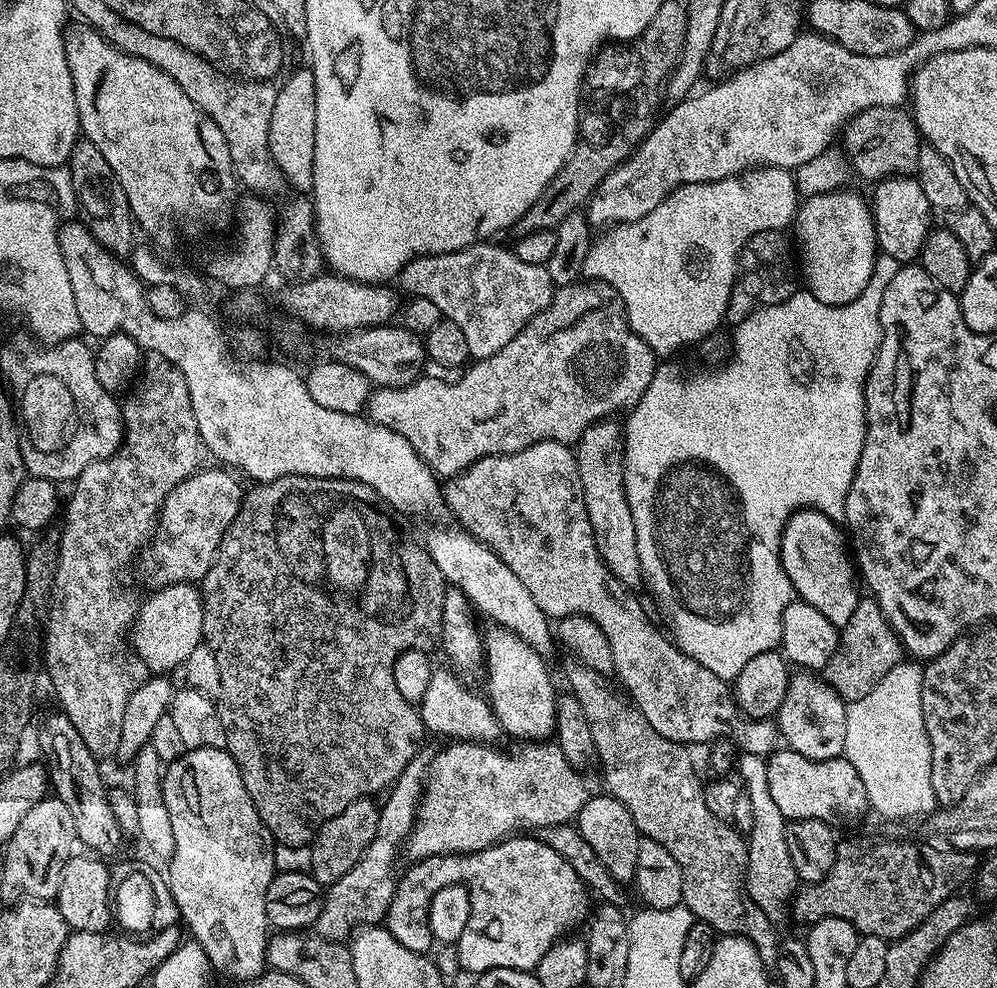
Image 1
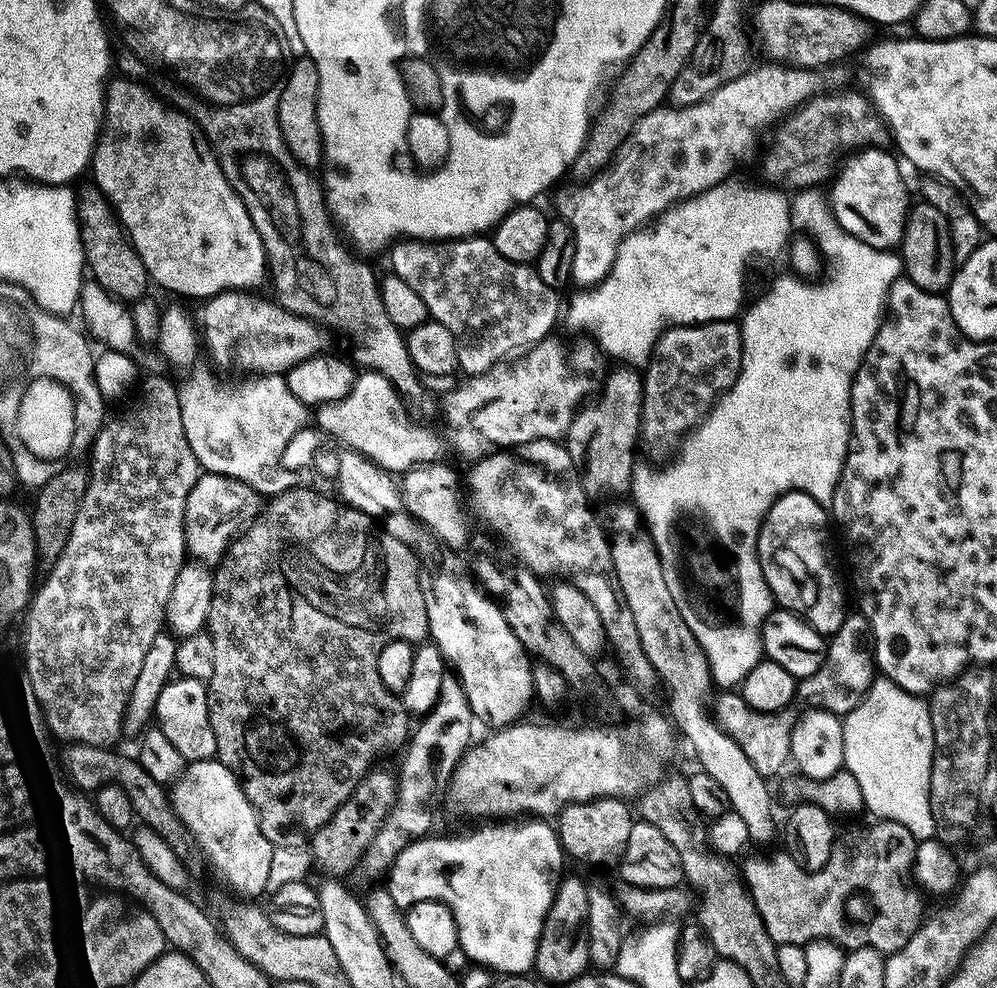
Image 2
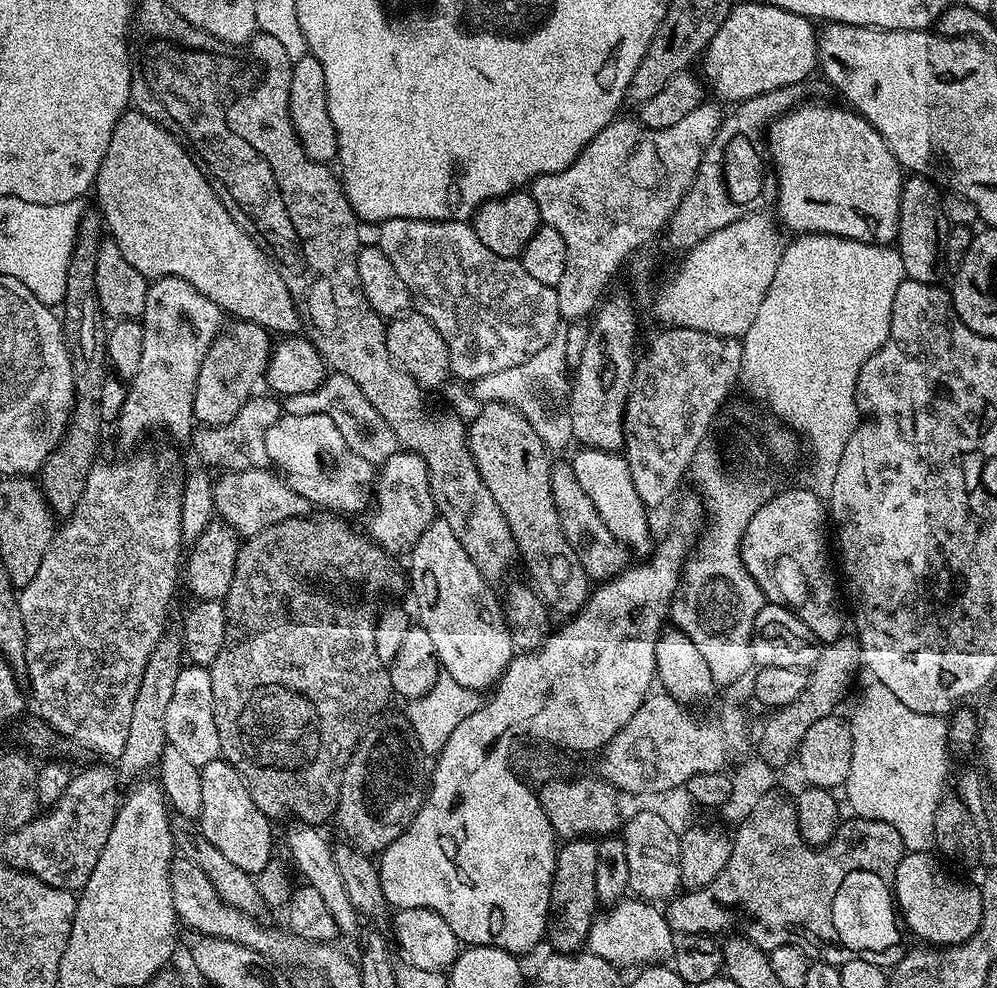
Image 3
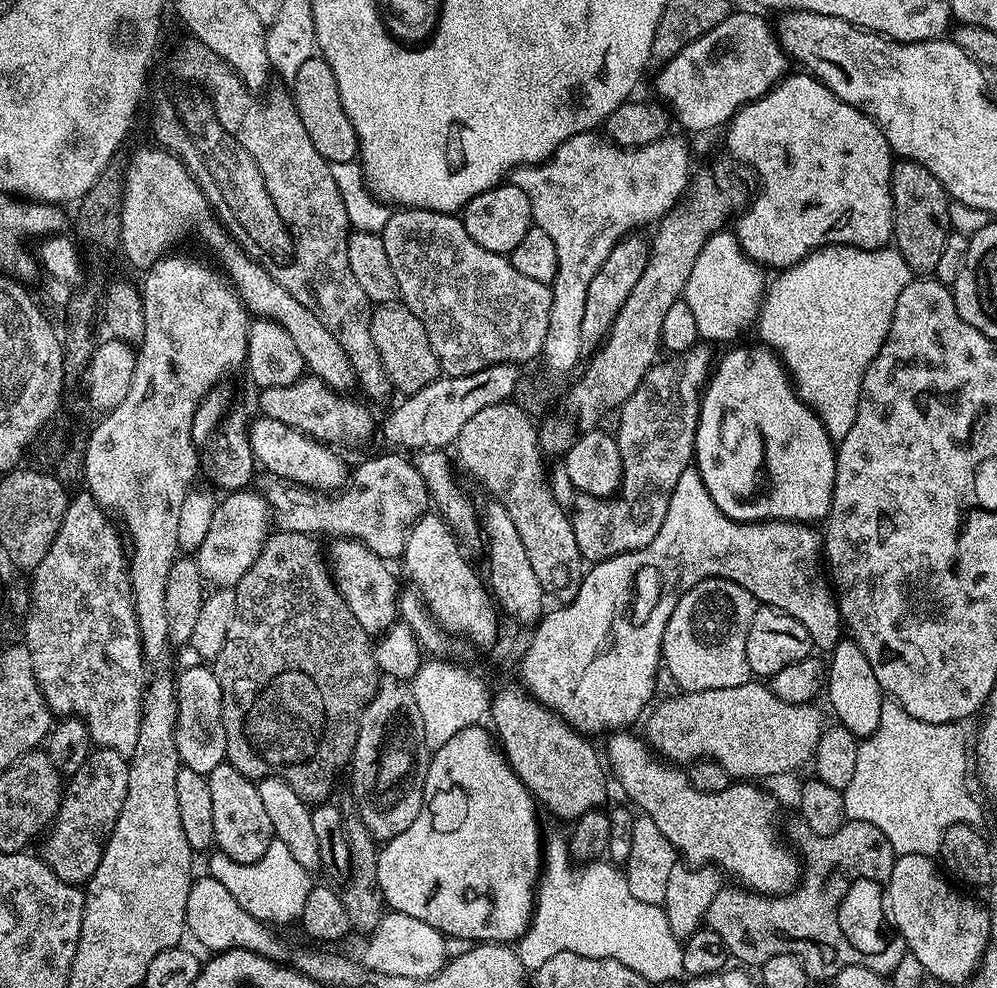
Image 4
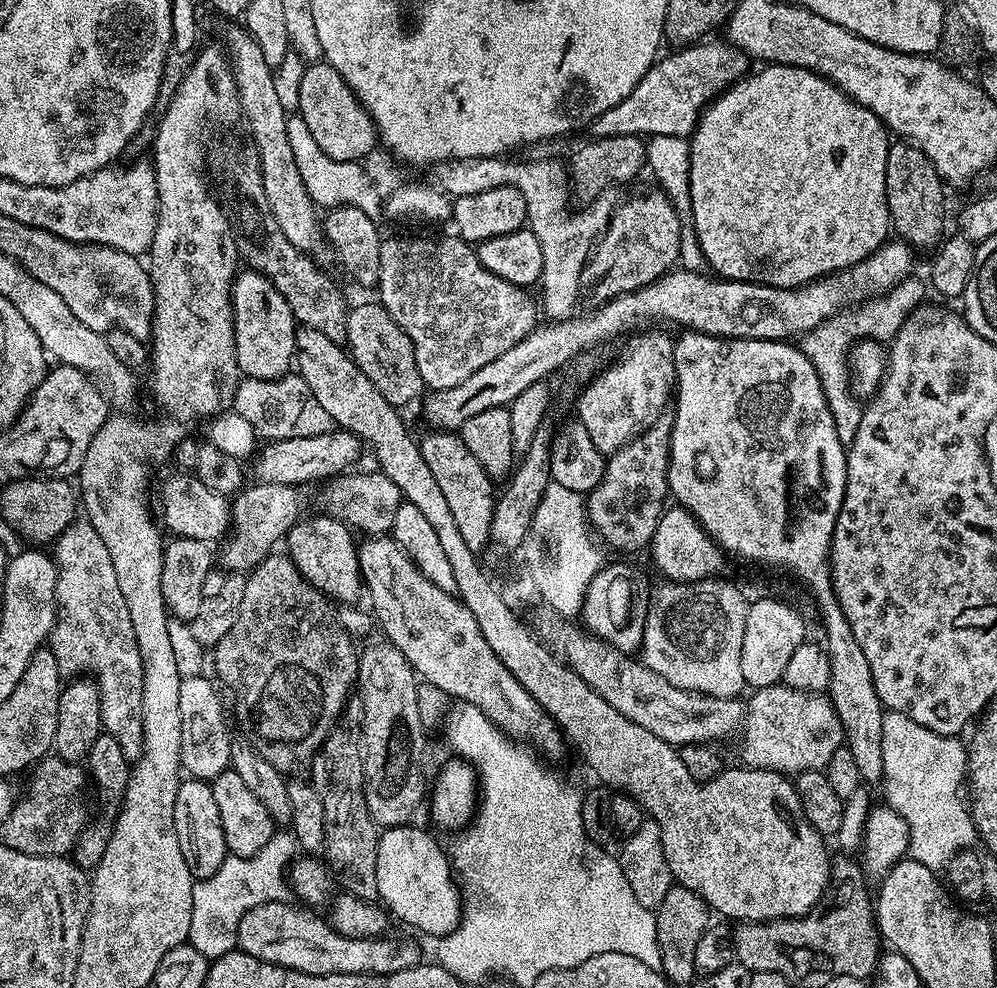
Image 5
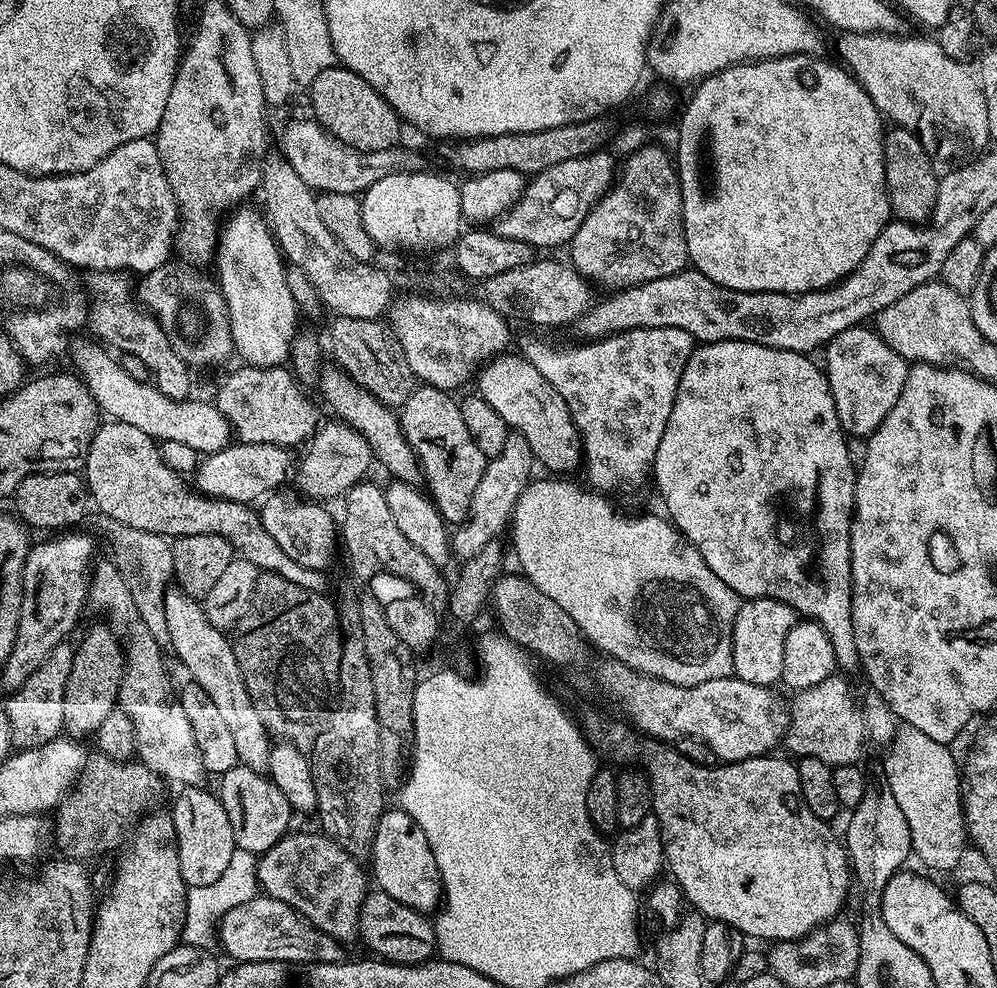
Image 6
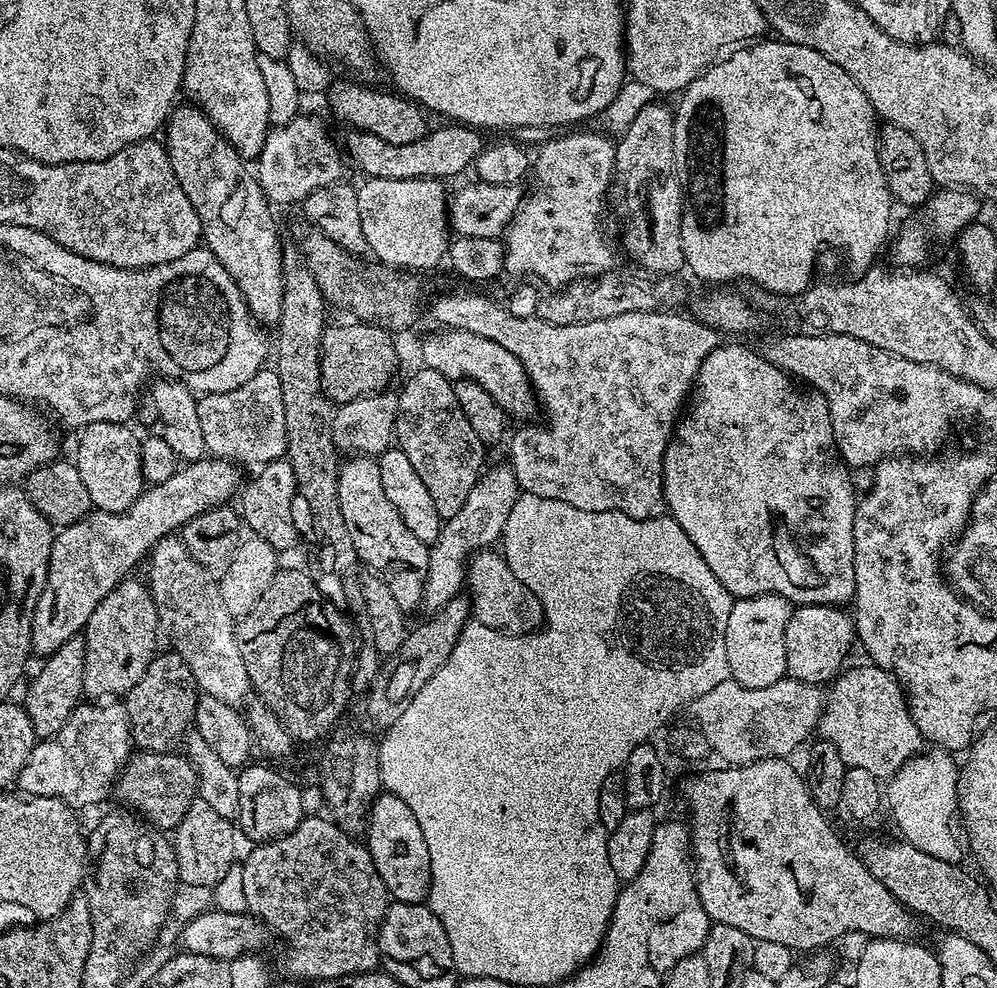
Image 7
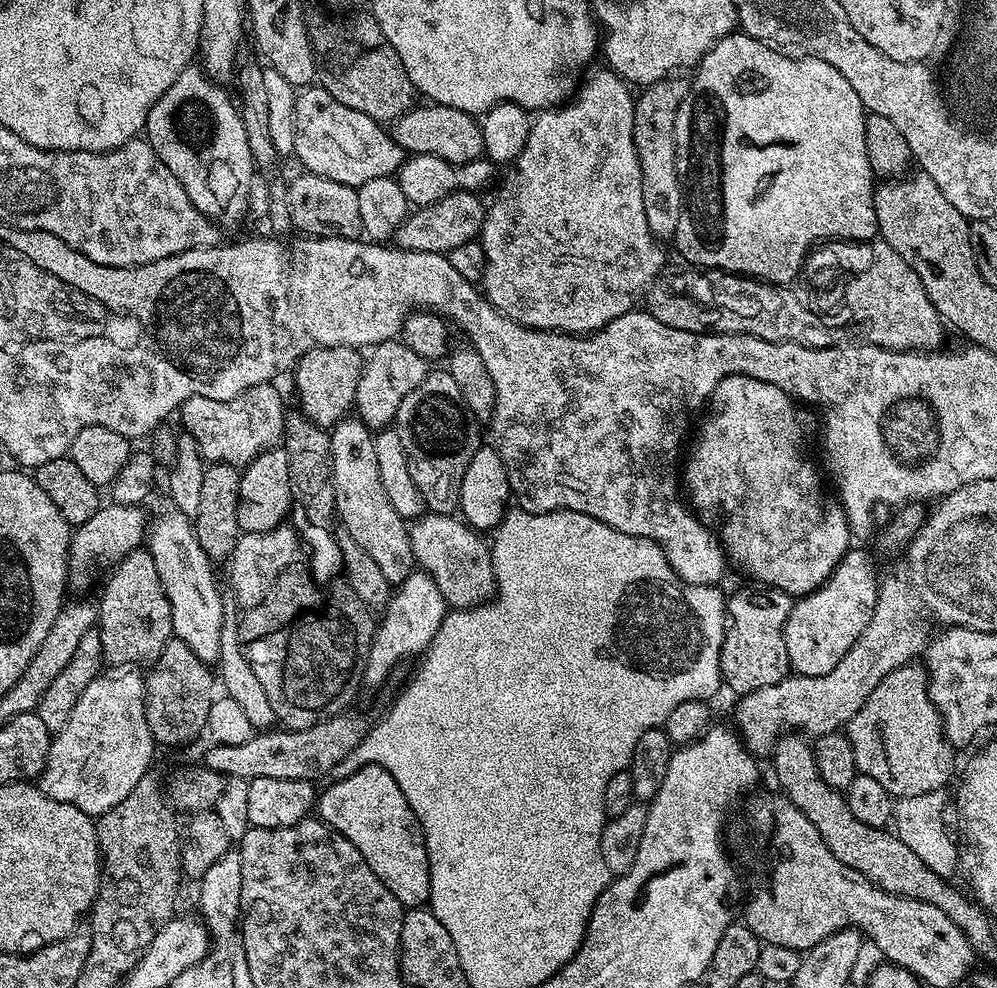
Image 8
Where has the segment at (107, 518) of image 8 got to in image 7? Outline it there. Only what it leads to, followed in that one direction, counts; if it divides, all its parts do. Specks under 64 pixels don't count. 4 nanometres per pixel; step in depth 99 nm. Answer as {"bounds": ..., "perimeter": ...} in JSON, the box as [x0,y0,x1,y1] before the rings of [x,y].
{"bounds":[30,458,242,658],"perimeter":[[[205,458],[196,460],[193,464],[177,467],[176,472],[164,482],[158,482],[145,487],[143,492],[132,506],[120,513],[106,513],[93,510],[78,522],[68,524],[55,533],[50,550],[48,563],[48,577],[44,583],[44,591],[36,602],[36,609],[32,612],[32,626],[30,629],[30,648],[40,658],[47,658],[62,646],[71,636],[83,633],[86,622],[94,610],[98,610],[98,602],[106,598],[116,587],[126,579],[128,572],[140,559],[147,557],[156,543],[179,533],[186,522],[190,522],[198,514],[211,508],[222,508],[229,503],[228,500],[237,495],[242,488],[240,480],[241,469],[231,460],[218,460]]]}

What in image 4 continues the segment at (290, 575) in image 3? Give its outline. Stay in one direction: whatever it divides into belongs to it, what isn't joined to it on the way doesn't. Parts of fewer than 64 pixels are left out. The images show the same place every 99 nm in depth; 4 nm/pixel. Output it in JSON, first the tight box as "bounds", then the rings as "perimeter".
{"bounds":[214,531,382,806],"perimeter":[[[273,531],[267,542],[262,546],[258,558],[242,574],[240,581],[234,589],[236,594],[236,613],[234,622],[230,622],[230,634],[226,634],[226,646],[217,654],[214,661],[214,671],[218,678],[218,686],[222,686],[222,718],[226,730],[226,760],[233,764],[243,776],[247,776],[253,782],[259,782],[266,776],[277,776],[289,784],[304,803],[315,806],[327,801],[336,784],[336,775],[349,767],[352,751],[356,745],[356,735],[360,725],[360,715],[364,713],[364,707],[372,701],[376,695],[376,686],[382,676],[376,666],[373,641],[358,626],[358,618],[346,606],[342,594],[336,589],[336,582],[332,579],[329,565],[326,563],[325,553],[315,544],[312,536],[301,532]]]}

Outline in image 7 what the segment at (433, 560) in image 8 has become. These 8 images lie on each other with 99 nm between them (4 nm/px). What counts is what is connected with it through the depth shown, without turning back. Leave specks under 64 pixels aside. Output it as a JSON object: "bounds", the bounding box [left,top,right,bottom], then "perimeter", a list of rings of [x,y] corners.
{"bounds":[466,550,544,636],"perimeter":[[[481,550],[468,562],[466,569],[466,595],[472,602],[475,623],[490,626],[490,630],[511,636],[525,636],[544,626],[542,602],[510,570],[503,555],[496,550]]]}

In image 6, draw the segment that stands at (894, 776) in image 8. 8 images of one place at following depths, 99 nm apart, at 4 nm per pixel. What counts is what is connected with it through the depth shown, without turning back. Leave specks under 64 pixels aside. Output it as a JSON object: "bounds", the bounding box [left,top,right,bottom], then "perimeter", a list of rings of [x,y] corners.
{"bounds":[782,674,898,766],"perimeter":[[[833,674],[826,678],[826,682],[818,682],[818,686],[810,686],[791,697],[788,730],[784,733],[782,744],[789,748],[787,751],[793,757],[822,758],[822,762],[833,766],[856,764],[868,740],[881,746],[891,744],[898,731],[896,717],[880,702],[863,708],[856,701],[856,692],[847,679],[851,680],[847,675]]]}

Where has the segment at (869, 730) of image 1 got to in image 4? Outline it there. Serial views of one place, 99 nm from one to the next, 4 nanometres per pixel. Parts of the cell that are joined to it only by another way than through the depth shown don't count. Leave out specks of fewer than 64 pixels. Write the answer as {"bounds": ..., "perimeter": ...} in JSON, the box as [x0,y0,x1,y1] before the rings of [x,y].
{"bounds":[844,699,980,858],"perimeter":[[[885,699],[882,718],[878,718],[878,730],[859,741],[858,766],[854,766],[854,778],[844,793],[844,815],[848,820],[870,822],[878,826],[890,842],[897,856],[922,854],[926,858],[939,853],[944,832],[955,824],[970,824],[980,820],[976,804],[964,796],[964,763],[970,758],[970,744],[964,741],[959,723],[931,724],[922,722],[910,714],[895,700]]]}

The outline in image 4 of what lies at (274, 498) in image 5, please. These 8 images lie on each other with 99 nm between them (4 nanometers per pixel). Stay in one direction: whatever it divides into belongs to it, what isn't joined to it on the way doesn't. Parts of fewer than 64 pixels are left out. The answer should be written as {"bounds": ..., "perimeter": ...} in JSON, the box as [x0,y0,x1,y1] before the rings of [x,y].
{"bounds":[194,491,273,589],"perimeter":[[[229,491],[224,496],[225,500],[220,500],[215,505],[210,530],[194,553],[198,570],[204,575],[205,581],[216,588],[235,589],[236,583],[240,581],[242,574],[246,574],[246,570],[250,570],[269,538],[270,525],[273,523],[272,510],[259,491],[250,491]]]}

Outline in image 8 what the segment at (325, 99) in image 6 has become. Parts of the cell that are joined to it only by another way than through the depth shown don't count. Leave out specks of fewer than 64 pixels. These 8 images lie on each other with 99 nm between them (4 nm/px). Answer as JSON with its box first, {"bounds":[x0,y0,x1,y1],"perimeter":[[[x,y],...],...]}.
{"bounds":[390,102,484,165],"perimeter":[[[431,102],[422,104],[412,107],[406,114],[391,121],[390,131],[394,142],[398,142],[405,153],[413,156],[437,156],[453,165],[466,164],[484,156],[480,121],[473,113]]]}

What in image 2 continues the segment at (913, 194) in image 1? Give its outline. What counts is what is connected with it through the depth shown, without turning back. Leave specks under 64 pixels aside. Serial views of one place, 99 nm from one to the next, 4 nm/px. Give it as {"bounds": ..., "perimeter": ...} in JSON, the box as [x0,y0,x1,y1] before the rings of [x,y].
{"bounds":[830,146,910,249],"perimeter":[[[880,146],[861,148],[853,151],[839,165],[836,181],[835,176],[831,181],[830,207],[832,217],[851,236],[858,236],[862,242],[875,244],[877,248],[891,249],[899,245],[902,230],[908,226],[910,199],[908,184],[900,173],[901,161],[891,151],[884,151],[888,150]]]}

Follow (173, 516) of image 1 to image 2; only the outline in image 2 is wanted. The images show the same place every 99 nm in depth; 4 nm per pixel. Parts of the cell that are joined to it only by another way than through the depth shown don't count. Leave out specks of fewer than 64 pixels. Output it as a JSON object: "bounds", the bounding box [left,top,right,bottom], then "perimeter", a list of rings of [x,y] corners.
{"bounds":[184,472,261,562],"perimeter":[[[204,472],[186,498],[184,515],[184,546],[187,555],[196,562],[216,562],[229,544],[260,515],[261,493],[238,478],[217,472]]]}

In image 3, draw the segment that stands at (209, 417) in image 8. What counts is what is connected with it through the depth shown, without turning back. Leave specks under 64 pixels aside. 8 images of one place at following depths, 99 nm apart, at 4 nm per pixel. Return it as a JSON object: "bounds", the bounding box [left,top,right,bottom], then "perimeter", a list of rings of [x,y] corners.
{"bounds":[282,375,398,465],"perimeter":[[[325,375],[324,381],[314,390],[310,390],[306,394],[287,397],[283,401],[282,408],[285,413],[290,415],[327,416],[342,432],[346,446],[372,465],[383,464],[398,451],[394,430],[390,430],[390,426],[386,426],[382,414],[378,414],[378,410],[374,410],[374,406],[370,406],[370,402],[362,394],[362,390],[345,376]]]}

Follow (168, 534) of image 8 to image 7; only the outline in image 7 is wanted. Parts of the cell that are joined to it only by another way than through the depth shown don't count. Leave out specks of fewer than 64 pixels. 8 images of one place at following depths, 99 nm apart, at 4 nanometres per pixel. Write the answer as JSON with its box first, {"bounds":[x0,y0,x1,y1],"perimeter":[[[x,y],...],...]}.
{"bounds":[146,535,253,708],"perimeter":[[[179,535],[165,536],[156,543],[151,560],[146,583],[152,589],[163,635],[172,643],[169,645],[190,666],[190,674],[194,674],[203,695],[218,698],[218,702],[226,702],[231,708],[243,705],[253,686],[246,674],[246,662],[242,662],[242,650],[238,650],[234,617],[222,606],[219,583],[194,562]]]}

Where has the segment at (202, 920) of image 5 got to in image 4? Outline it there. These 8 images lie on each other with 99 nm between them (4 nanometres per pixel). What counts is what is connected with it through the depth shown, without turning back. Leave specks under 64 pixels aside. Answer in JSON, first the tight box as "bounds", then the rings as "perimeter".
{"bounds":[207,838,314,924],"perimeter":[[[274,838],[262,858],[253,863],[239,863],[219,850],[213,851],[209,858],[207,873],[223,884],[238,904],[258,920],[275,924],[295,923],[300,918],[314,879],[309,869],[299,865],[281,840]]]}

